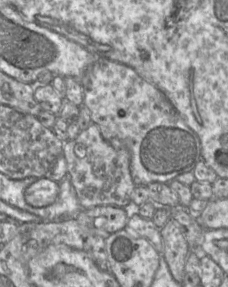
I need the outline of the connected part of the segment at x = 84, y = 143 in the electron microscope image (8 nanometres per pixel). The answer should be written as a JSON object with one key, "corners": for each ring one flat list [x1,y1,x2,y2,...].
{"corners":[[95,123,80,131,74,140,64,142,63,156,67,163,67,177,75,188,82,209,96,206,132,207,131,195,136,185,130,171,130,151,113,147,102,137]]}

